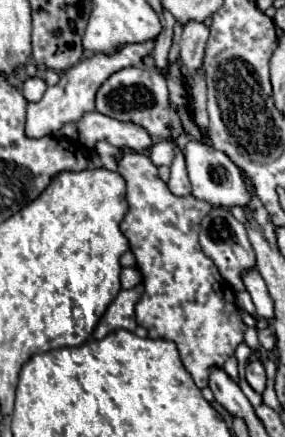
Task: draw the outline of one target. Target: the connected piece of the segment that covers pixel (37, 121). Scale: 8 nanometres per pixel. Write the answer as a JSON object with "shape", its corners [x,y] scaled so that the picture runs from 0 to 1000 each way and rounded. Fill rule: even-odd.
{"shape":[[[537,94],[516,98],[488,98],[488,103],[439,103],[425,117],[411,117],[404,126],[326,126],[270,149],[256,149],[249,158],[235,158],[207,190],[186,199],[165,199],[158,217],[144,222],[144,231],[130,236],[95,236],[95,272],[88,272],[88,309],[109,318],[144,318],[165,309],[193,309],[228,281],[270,281],[298,259],[333,254],[333,213],[347,204],[347,195],[404,162],[453,153],[453,149],[502,149],[495,130],[509,130],[516,121],[530,121],[530,112],[544,108]]]}

